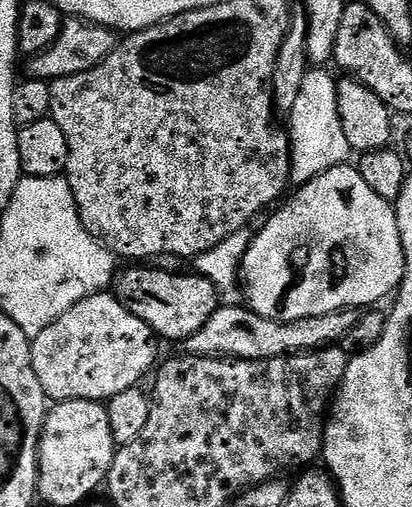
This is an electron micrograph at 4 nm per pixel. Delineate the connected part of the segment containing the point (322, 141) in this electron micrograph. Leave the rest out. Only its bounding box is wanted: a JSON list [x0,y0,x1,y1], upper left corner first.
[287,69,351,184]

